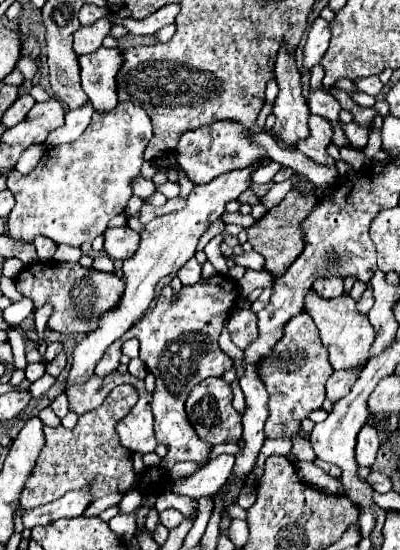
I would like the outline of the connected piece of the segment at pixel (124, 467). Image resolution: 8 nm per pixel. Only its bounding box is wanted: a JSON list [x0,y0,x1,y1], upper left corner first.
[21,386,169,510]

